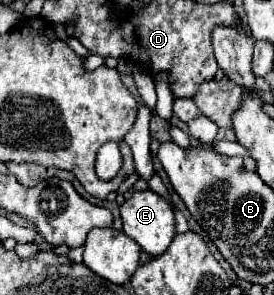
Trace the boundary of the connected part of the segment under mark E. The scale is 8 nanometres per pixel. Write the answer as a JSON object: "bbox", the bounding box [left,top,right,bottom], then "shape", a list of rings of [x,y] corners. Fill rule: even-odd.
{"bbox":[120,190,176,256],"shape":[[[152,190],[134,192],[128,200],[124,200],[120,206],[120,216],[124,222],[124,234],[130,236],[132,240],[136,240],[140,244],[140,248],[144,252],[148,252],[150,256],[160,256],[170,246],[170,242],[176,234],[174,212],[172,212],[170,202]]]}

